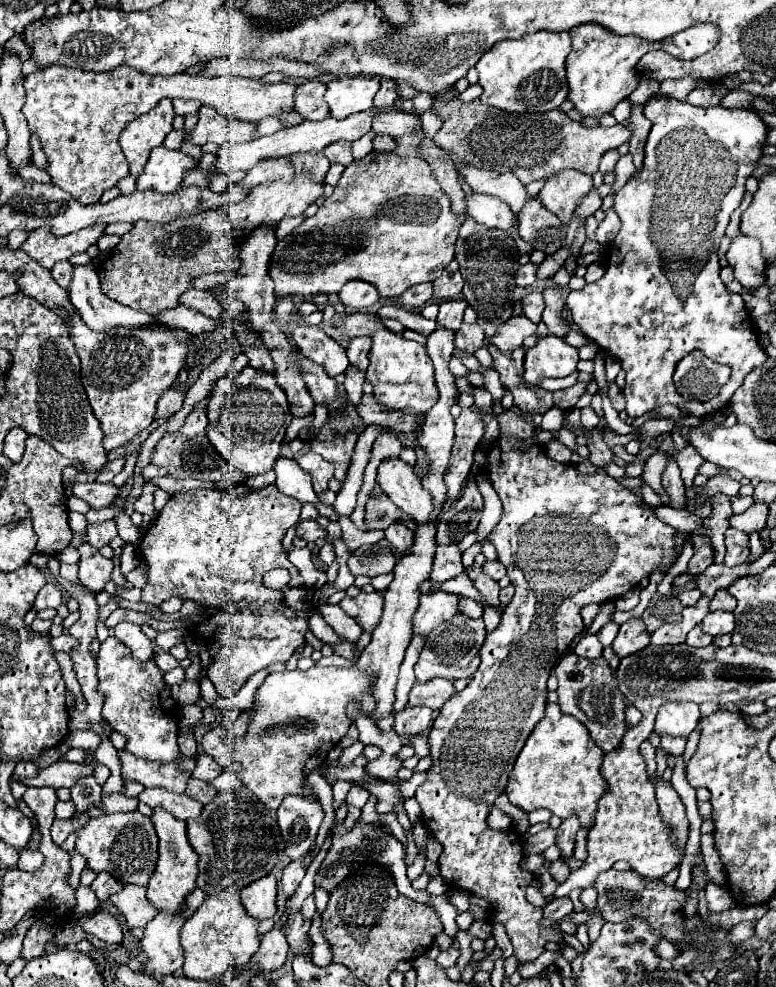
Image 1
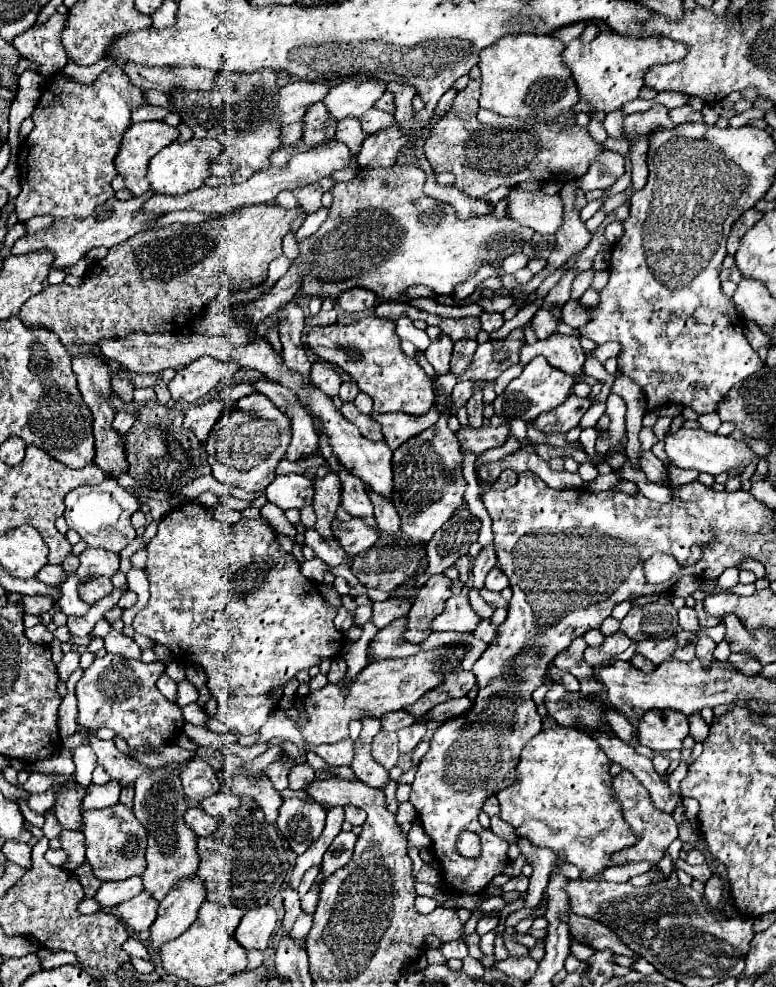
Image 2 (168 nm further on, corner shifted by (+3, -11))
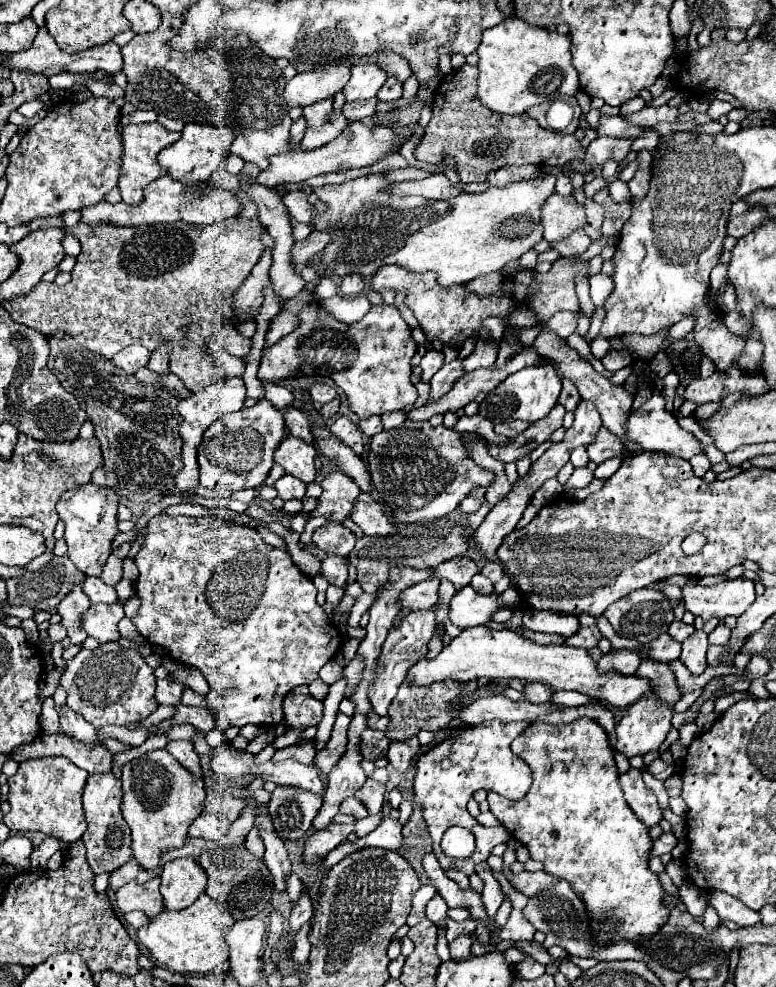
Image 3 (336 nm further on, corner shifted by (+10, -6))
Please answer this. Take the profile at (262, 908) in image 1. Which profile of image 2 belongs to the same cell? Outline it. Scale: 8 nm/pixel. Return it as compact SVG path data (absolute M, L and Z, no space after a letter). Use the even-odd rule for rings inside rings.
M271 906L249 910L241 918L235 938L245 950L261 950L263 952L267 948L267 942L273 934L275 926L277 926L277 912Z

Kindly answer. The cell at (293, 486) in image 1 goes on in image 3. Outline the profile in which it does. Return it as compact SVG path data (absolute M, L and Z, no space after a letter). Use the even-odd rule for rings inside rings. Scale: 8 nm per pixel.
M284 475L274 483L280 499L302 499L306 495L306 483L300 479L294 479L292 475Z

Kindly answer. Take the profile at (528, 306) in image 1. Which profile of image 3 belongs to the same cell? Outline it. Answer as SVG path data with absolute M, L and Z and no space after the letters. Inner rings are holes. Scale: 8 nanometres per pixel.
M558 311L544 325L550 331L558 333L562 339L566 339L570 333L576 331L576 315L574 313L568 313L568 311Z

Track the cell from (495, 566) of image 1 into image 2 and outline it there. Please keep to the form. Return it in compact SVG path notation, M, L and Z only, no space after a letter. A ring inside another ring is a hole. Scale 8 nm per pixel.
M495 566L489 574L487 574L487 580L485 580L485 588L487 590L493 590L493 592L501 592L503 588L509 586L509 578L503 574L503 570L499 566Z

